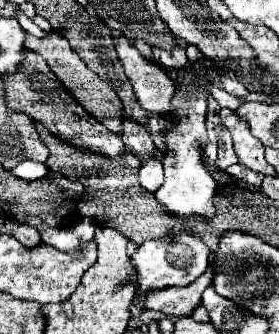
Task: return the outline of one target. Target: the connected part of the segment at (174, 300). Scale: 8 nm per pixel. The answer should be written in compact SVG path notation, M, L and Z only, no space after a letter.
M209 268L203 276L199 276L197 282L183 286L183 288L163 288L163 290L153 290L151 294L145 296L143 306L149 310L159 310L169 318L181 318L181 316L191 316L193 310L201 304L201 294L207 286L211 286L213 270Z

